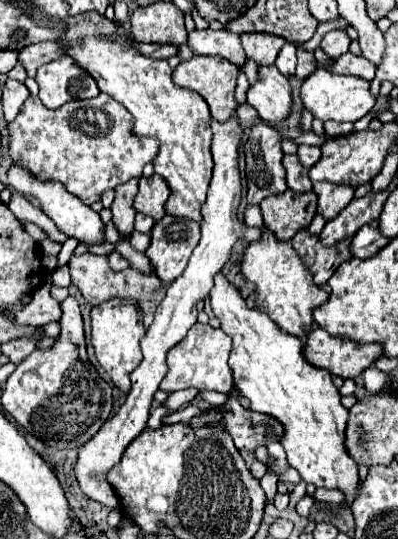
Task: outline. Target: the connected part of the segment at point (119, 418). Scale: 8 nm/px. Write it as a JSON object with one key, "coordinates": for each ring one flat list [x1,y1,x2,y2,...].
{"coordinates":[[231,117,225,123,211,123,213,129,213,145,211,145,211,153,213,153,213,179,209,185,209,193,207,193,207,201,201,207,201,241,199,245,193,249,193,255,189,259,187,269,167,285,167,295,165,299,159,303,157,311,155,311,155,319,151,323,151,327,147,329,145,337,141,339,141,351,143,351,143,361,139,363,139,367,131,373,131,391,127,395,127,401,119,407,119,411,101,427,101,431,87,441,77,455,77,463,73,467,75,471,75,479,81,487,81,491,105,505,105,507,117,507,119,499,113,493,111,485,107,483,107,473,111,471,113,465,119,463,125,447,145,429,147,419,149,419,149,409,151,409,151,401,155,391,159,389,159,383,163,381,163,377,167,375,167,351,171,347,175,347,185,335,187,331,195,325,197,321,197,303,203,301,211,287,213,287,213,277,223,269,223,265,229,261,231,257,231,247,235,245,237,239,245,239,245,241,257,241,261,237,259,231,249,229,247,225,239,223,237,219,237,207,241,201,241,177,239,177,239,167,237,167,237,157,239,157,239,147,241,147,241,125,237,121,237,117]]}

